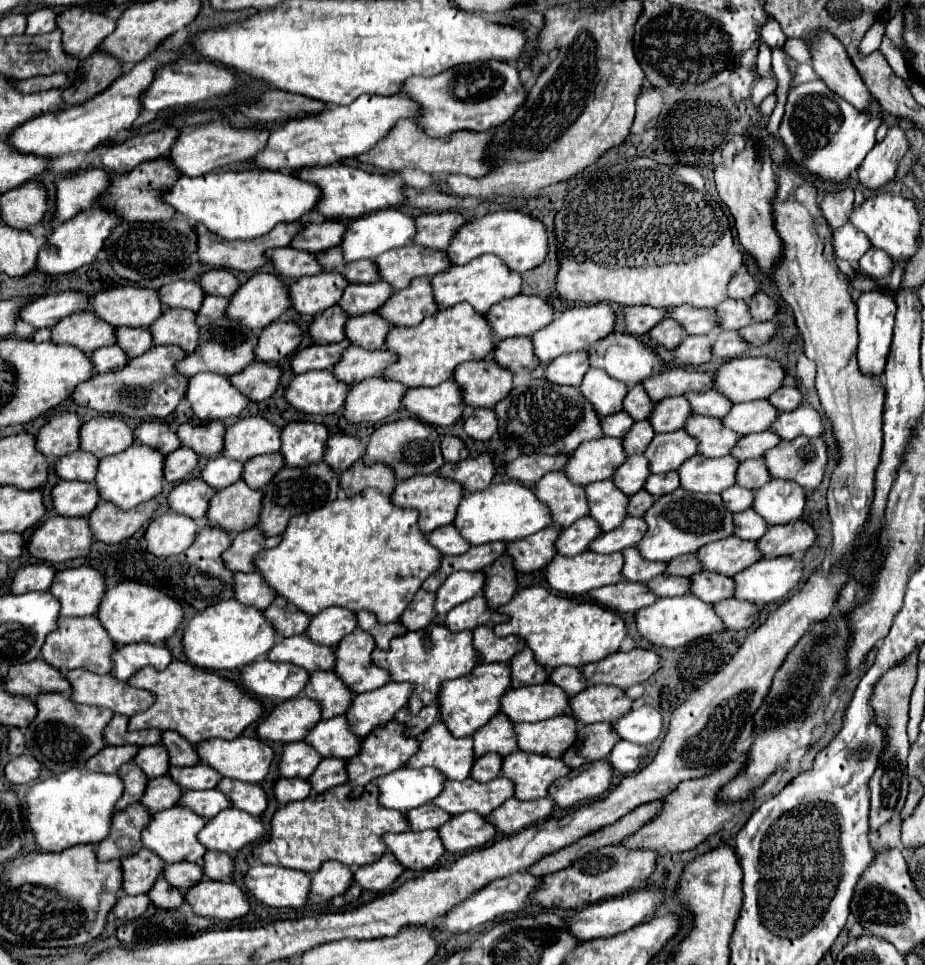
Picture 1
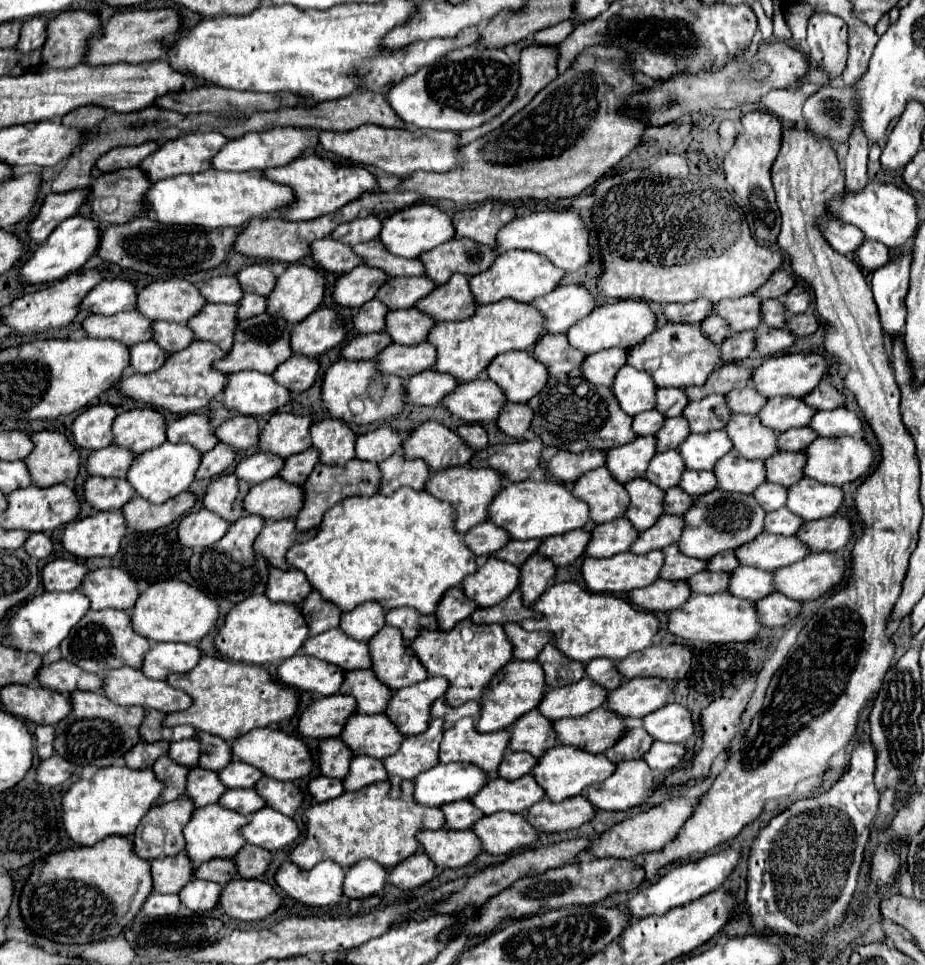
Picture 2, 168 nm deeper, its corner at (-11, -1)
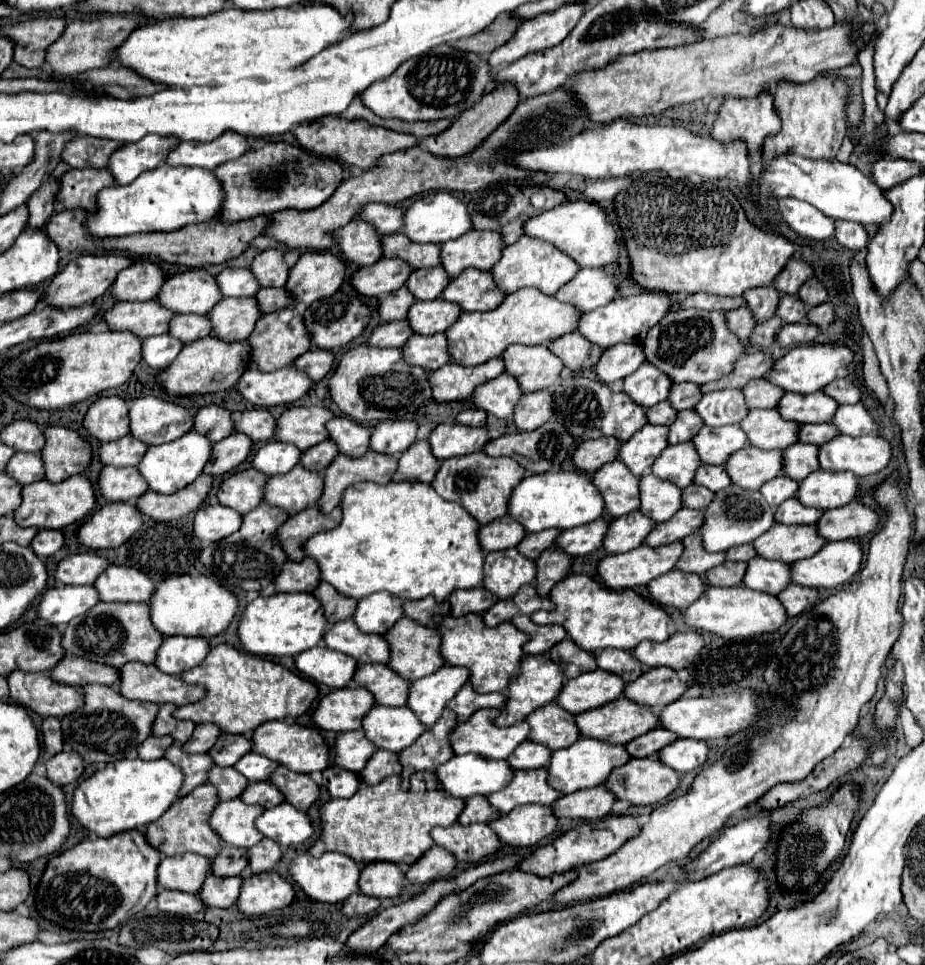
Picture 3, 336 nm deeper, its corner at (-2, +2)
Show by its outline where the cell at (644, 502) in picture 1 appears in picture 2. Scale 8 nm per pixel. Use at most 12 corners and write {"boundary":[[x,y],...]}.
{"boundary":[[681,488],[665,490],[663,512],[681,516],[693,496]]}

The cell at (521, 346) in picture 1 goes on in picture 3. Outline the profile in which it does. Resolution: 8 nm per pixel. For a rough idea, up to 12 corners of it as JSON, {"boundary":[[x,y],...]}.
{"boundary":[[578,331],[550,343],[568,369],[594,369],[604,349]]}

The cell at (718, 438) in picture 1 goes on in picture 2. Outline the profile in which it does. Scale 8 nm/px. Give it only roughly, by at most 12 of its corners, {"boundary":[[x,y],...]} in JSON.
{"boundary":[[733,414],[725,432],[751,460],[777,452],[777,432],[757,416]]}

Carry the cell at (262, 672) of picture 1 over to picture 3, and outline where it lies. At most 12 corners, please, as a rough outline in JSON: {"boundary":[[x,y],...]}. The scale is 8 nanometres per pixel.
{"boundary":[[322,643],[296,657],[304,677],[348,687],[360,663]]}

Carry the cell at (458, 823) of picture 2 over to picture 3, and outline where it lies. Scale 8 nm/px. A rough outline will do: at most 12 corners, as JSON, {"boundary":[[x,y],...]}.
{"boundary":[[470,797],[458,819],[462,825],[490,823],[500,813],[488,797]]}

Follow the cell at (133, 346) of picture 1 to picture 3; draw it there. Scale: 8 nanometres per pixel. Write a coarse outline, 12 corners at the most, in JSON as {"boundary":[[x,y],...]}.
{"boundary":[[176,315],[170,335],[184,343],[210,333],[206,315]]}

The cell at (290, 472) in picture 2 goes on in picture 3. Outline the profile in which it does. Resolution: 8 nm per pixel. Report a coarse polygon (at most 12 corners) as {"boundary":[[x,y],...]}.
{"boundary":[[322,441],[302,455],[302,465],[322,471],[338,455],[334,441]]}

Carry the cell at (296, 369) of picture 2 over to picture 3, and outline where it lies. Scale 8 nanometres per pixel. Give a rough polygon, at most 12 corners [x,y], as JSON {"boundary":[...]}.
{"boundary":[[310,349],[294,361],[312,381],[320,381],[334,365],[334,353]]}

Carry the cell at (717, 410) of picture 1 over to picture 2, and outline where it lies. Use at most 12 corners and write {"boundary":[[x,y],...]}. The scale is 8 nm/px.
{"boundary":[[755,388],[727,392],[731,412],[757,414],[767,402]]}

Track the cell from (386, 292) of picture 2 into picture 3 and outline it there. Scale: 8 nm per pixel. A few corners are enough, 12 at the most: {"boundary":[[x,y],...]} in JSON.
{"boundary":[[446,269],[414,271],[406,287],[416,299],[438,299],[450,277]]}

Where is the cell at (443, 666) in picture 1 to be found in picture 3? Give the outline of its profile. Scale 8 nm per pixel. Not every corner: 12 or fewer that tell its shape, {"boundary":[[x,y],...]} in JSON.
{"boundary":[[482,615],[448,617],[442,657],[478,693],[504,693],[526,633]]}

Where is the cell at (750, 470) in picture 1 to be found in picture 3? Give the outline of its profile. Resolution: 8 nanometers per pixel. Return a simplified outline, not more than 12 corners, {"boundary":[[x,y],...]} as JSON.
{"boundary":[[818,445],[784,449],[784,475],[802,481],[818,469]]}

